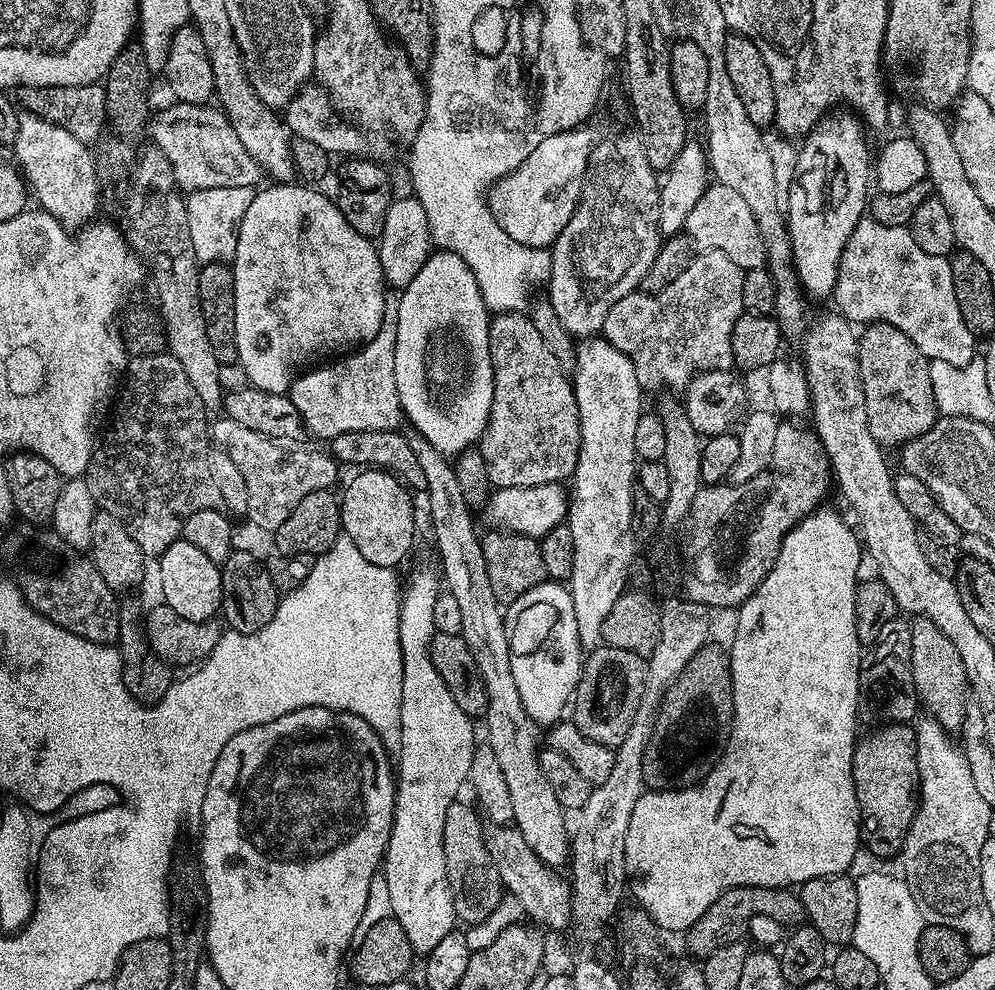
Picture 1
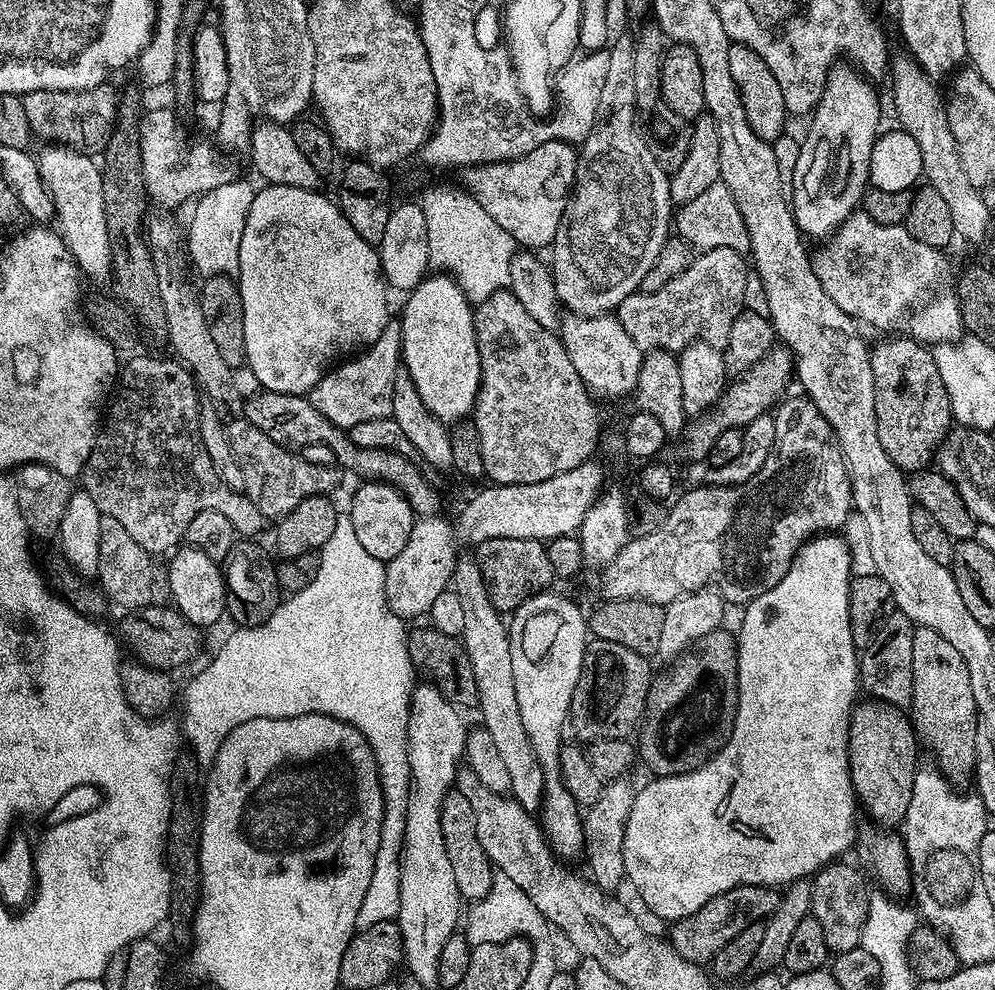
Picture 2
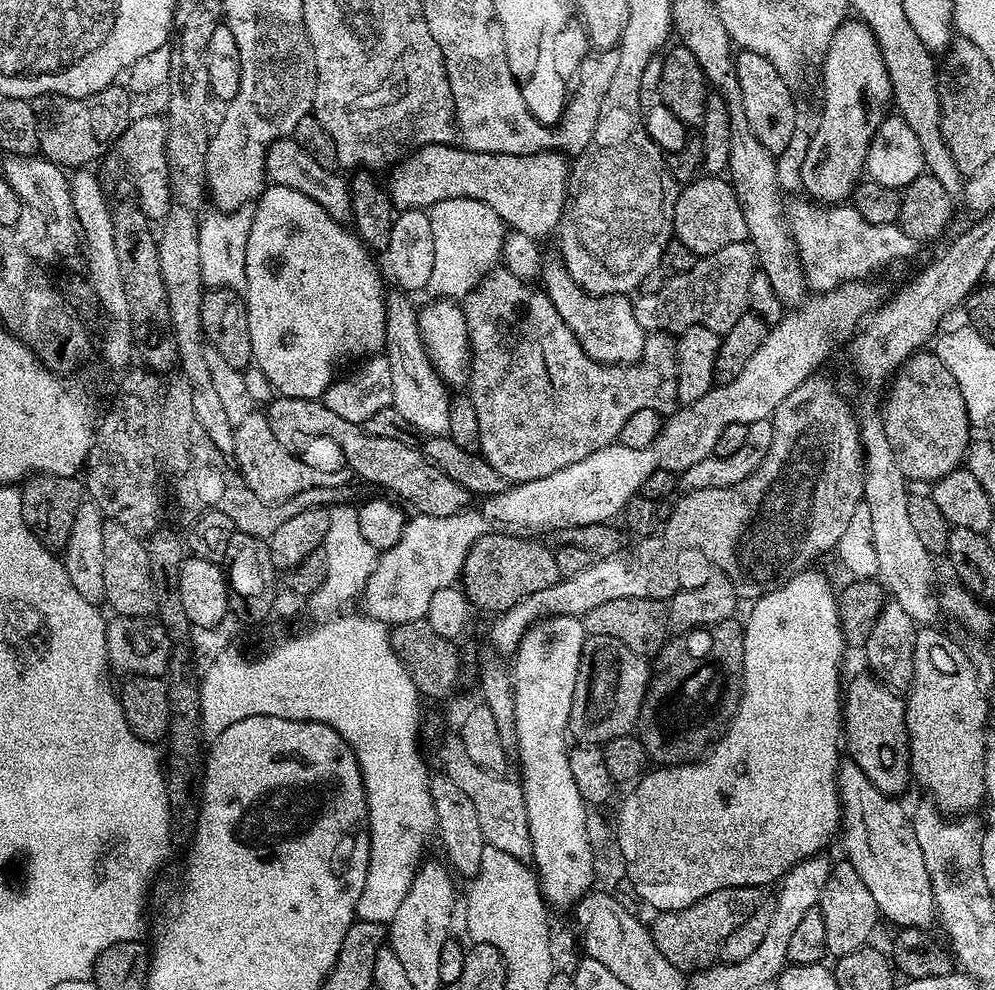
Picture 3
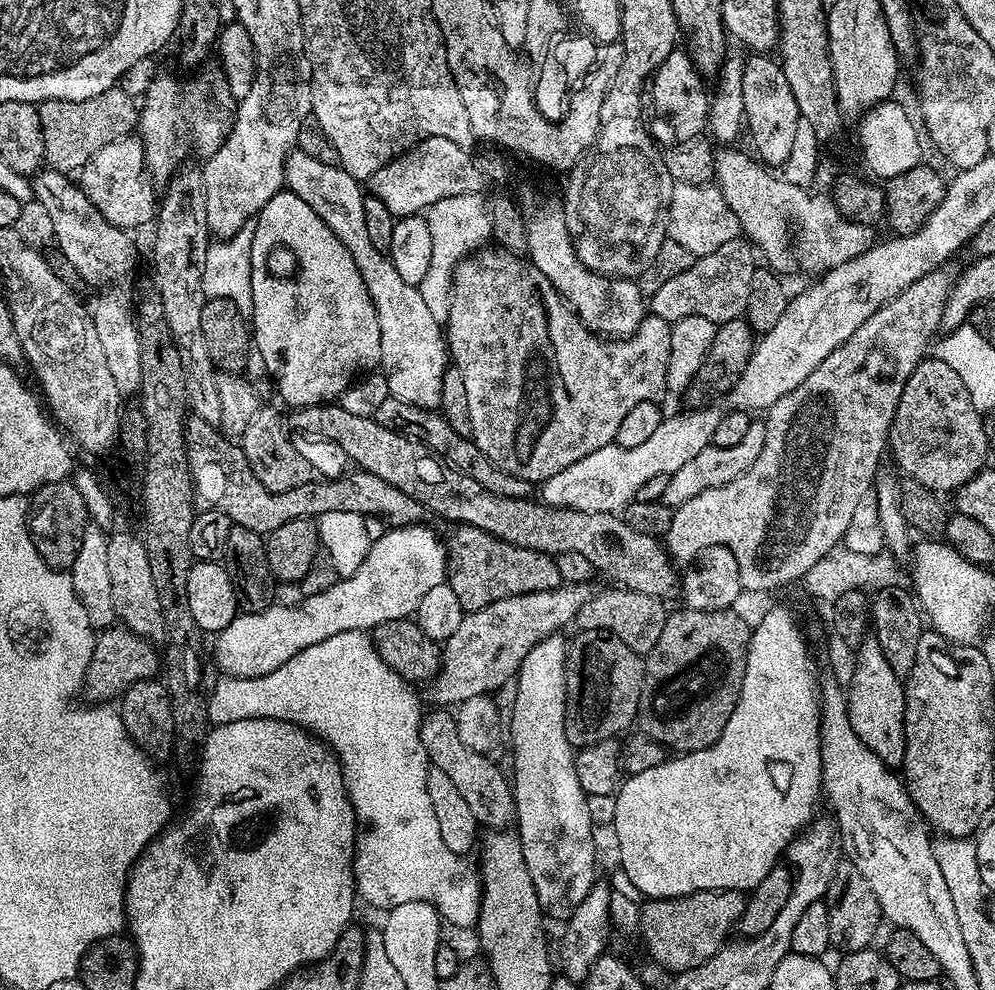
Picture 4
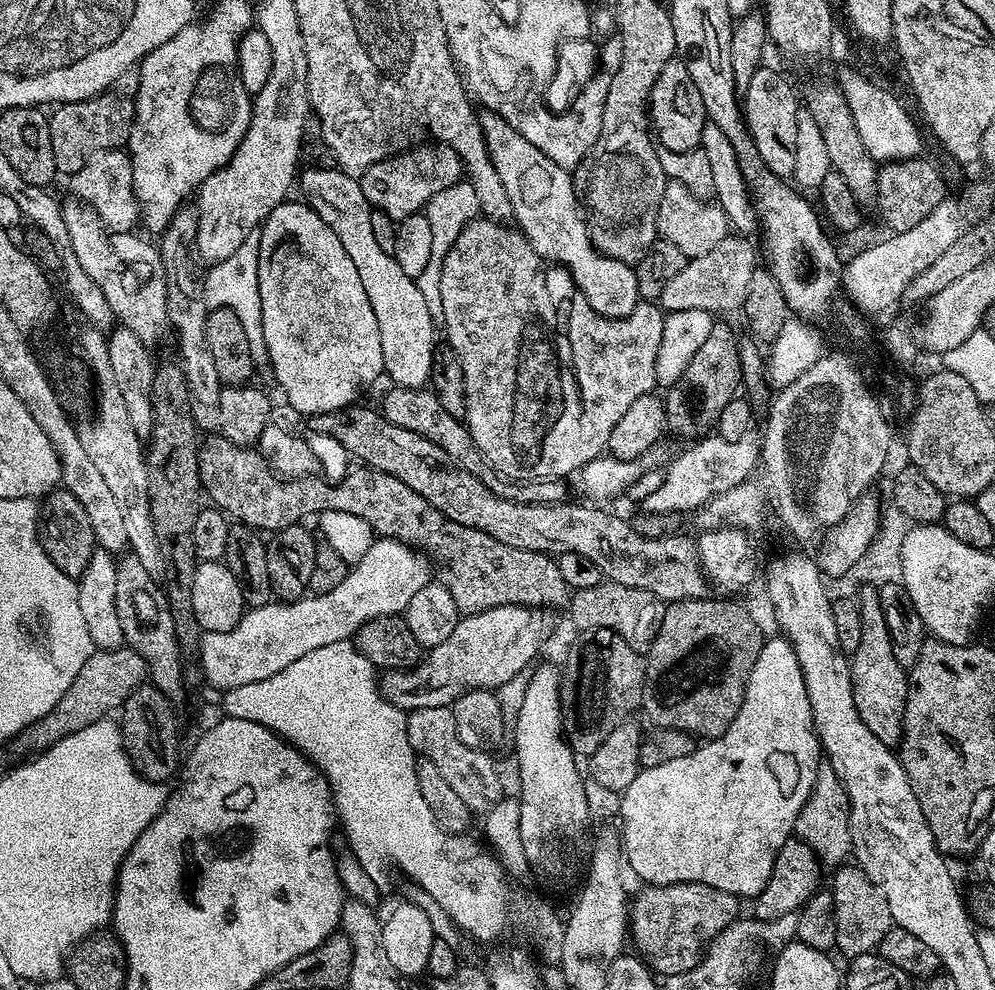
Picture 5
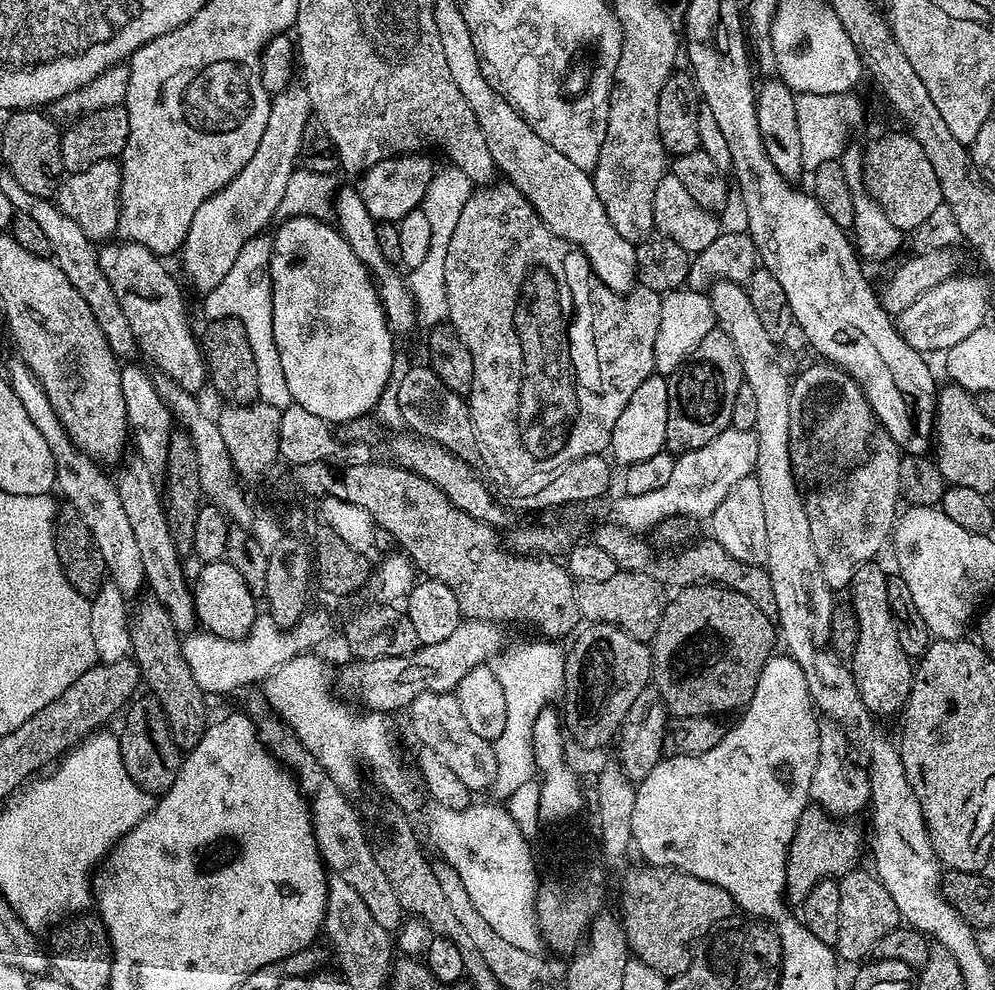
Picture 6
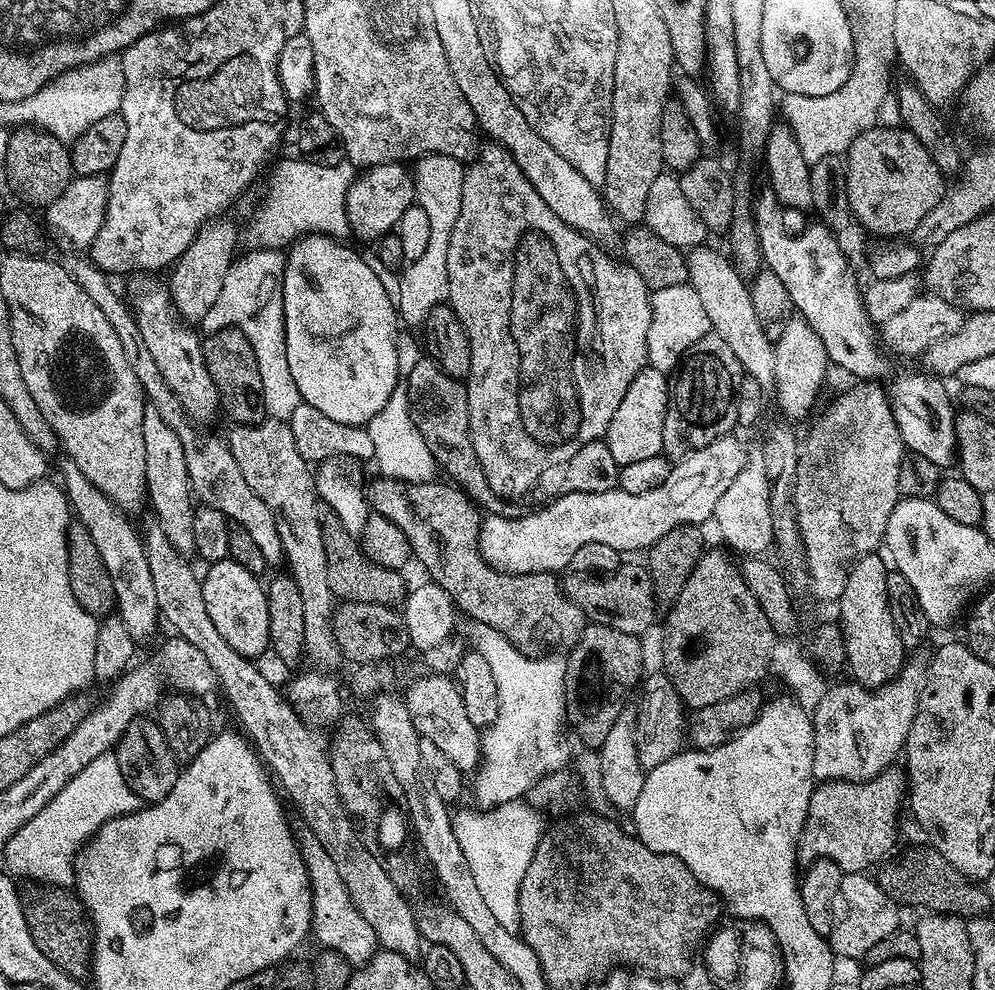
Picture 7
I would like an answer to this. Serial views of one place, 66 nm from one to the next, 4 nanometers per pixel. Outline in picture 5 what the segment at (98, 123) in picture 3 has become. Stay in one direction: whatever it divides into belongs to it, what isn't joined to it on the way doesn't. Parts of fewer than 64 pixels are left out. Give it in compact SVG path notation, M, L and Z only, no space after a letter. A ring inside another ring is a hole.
M109 90L69 104L56 104L48 116L50 146L54 146L54 162L57 173L71 174L82 170L94 154L111 148L123 149L130 138L136 105L119 91ZM53 111L53 112L52 112Z

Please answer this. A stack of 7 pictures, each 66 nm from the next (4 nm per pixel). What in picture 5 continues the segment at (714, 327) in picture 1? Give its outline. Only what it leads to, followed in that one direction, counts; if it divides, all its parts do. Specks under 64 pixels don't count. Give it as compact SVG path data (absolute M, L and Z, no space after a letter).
M730 234L725 240L718 242L718 246L714 246L714 250L709 250L707 254L701 256L691 257L677 277L670 280L666 290L662 290L658 301L660 307L664 309L665 313L678 310L706 310L713 314L719 314L719 312L732 312L735 308L736 311L743 309L751 274L758 267L758 261L756 261L758 248L757 245L755 248L750 241L752 240L747 235Z

